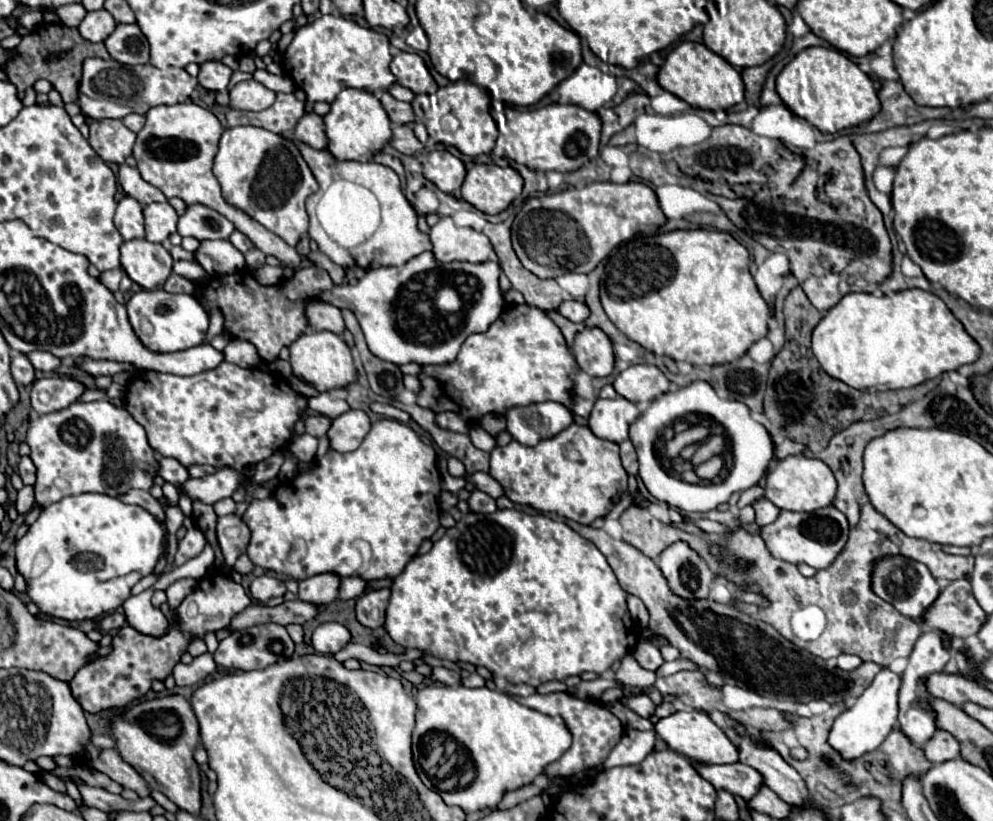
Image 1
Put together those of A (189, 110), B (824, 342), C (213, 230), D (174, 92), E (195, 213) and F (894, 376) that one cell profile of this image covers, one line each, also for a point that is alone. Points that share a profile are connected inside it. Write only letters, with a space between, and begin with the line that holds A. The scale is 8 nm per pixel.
A
B F
C E
D

